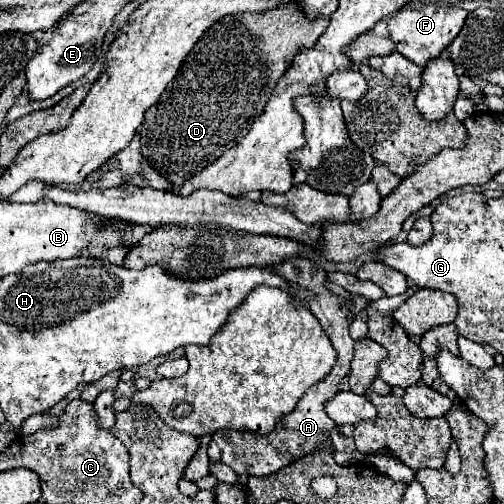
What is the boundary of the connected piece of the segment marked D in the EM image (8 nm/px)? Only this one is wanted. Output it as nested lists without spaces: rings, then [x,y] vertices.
[[[295,1],[281,5],[277,9],[265,13],[237,13],[225,17],[217,25],[213,25],[193,47],[193,51],[183,61],[179,73],[159,97],[159,101],[145,113],[145,121],[141,125],[141,155],[143,159],[157,169],[159,175],[167,177],[173,187],[179,187],[183,181],[193,177],[199,169],[209,165],[221,157],[221,149],[229,149],[227,143],[221,143],[221,119],[255,119],[263,113],[265,103],[269,101],[275,85],[285,75],[285,71],[293,65],[297,51],[305,47],[313,47],[315,41],[327,29],[329,19],[307,21],[301,15]]]

